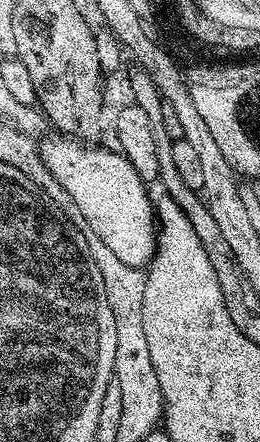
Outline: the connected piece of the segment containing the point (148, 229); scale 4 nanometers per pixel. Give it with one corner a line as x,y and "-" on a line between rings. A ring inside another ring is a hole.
63,134
52,135
41,139
40,157
70,194
74,208
80,211
79,219
92,227
91,235
114,250
114,258
122,258
131,268
143,269
156,255
156,221
145,181
138,178
128,159
111,147
96,148
100,146
89,146

